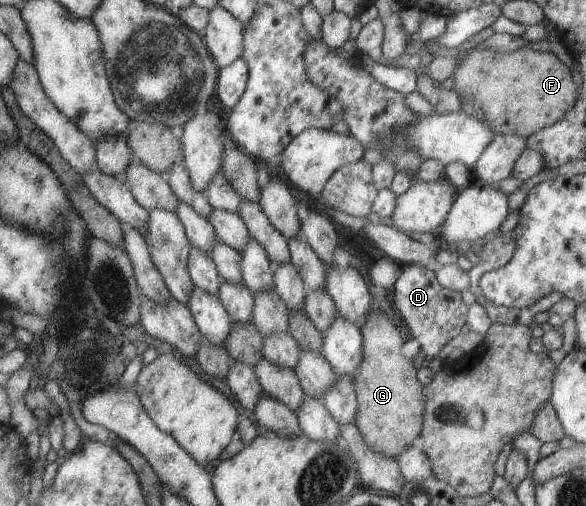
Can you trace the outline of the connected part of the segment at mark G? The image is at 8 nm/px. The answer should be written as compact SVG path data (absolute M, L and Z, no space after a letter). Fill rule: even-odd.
M373 309L359 329L362 335L362 361L352 375L358 409L354 424L368 449L396 459L404 449L418 444L422 431L425 396L412 361L402 355L402 335L382 311Z

